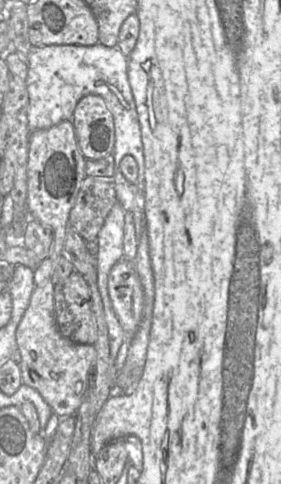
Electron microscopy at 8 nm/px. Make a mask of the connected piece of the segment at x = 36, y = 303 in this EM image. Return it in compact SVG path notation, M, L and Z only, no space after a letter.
M51 279L35 287L18 326L16 340L22 355L20 367L23 383L36 389L59 417L68 417L77 413L86 395L90 370L96 359L96 349L94 344L75 343L59 332L55 319L54 288L55 284Z

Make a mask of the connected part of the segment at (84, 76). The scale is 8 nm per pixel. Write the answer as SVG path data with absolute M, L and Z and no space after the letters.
M100 43L93 46L32 45L26 79L29 94L28 126L32 133L50 128L65 120L72 120L75 108L82 97L88 94L101 96L114 119L115 172L120 169L121 160L126 155L133 156L138 164L137 189L144 195L144 148L136 103L128 79L128 60L129 57L125 56L118 47L107 47Z

